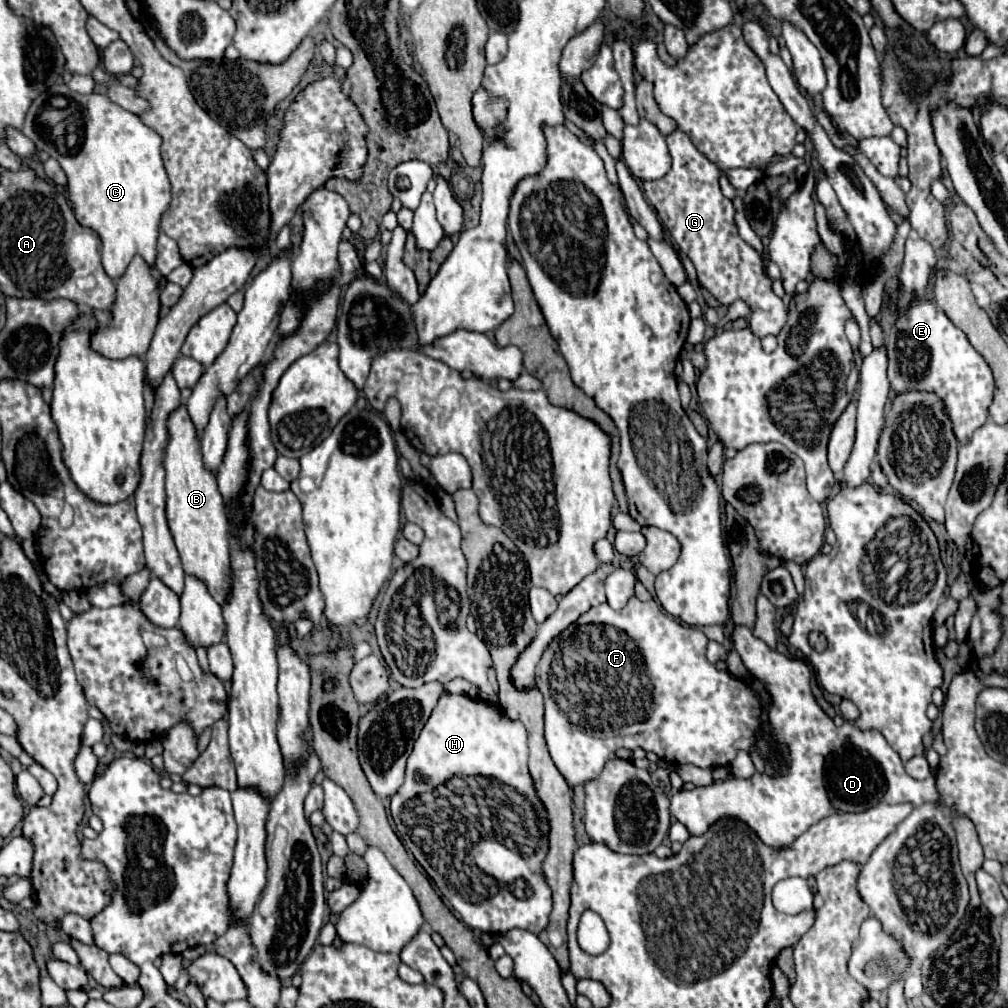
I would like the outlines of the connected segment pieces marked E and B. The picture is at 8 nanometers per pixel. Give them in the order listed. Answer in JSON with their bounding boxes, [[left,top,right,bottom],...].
[[885,299,995,443],[165,405,231,605]]

